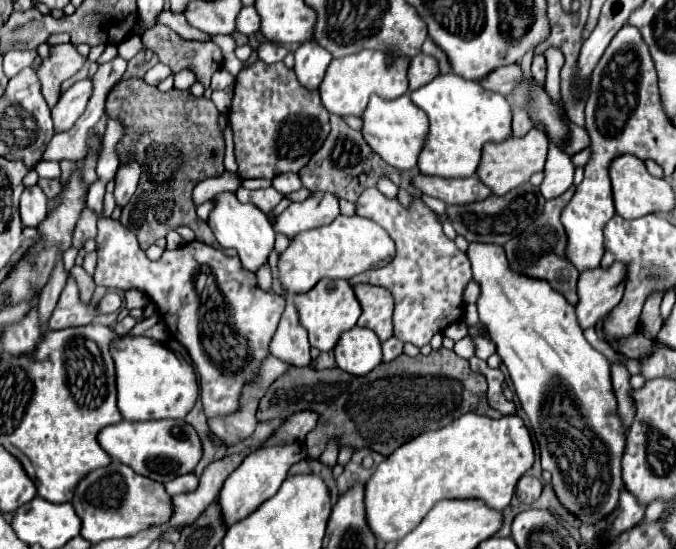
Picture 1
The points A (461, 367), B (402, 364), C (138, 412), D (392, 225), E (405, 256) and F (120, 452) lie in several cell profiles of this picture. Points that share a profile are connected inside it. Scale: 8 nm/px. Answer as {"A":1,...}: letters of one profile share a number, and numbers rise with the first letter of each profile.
{"A":1,"B":1,"C":2,"D":3,"E":3,"F":4}

